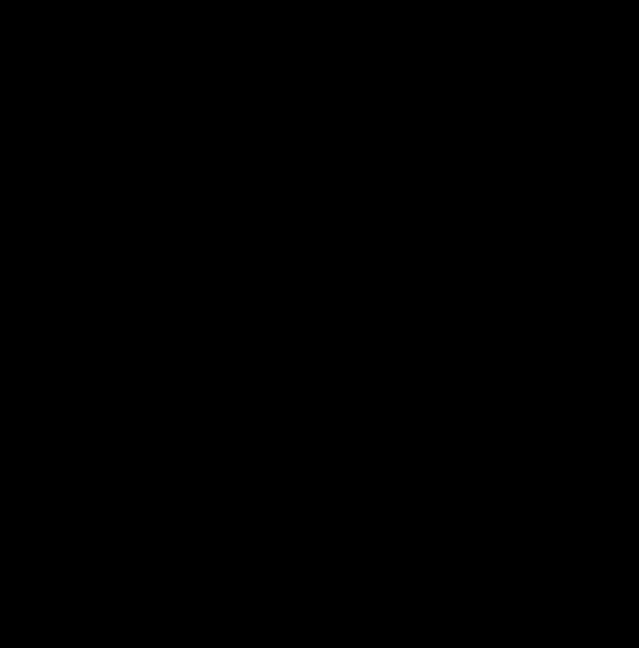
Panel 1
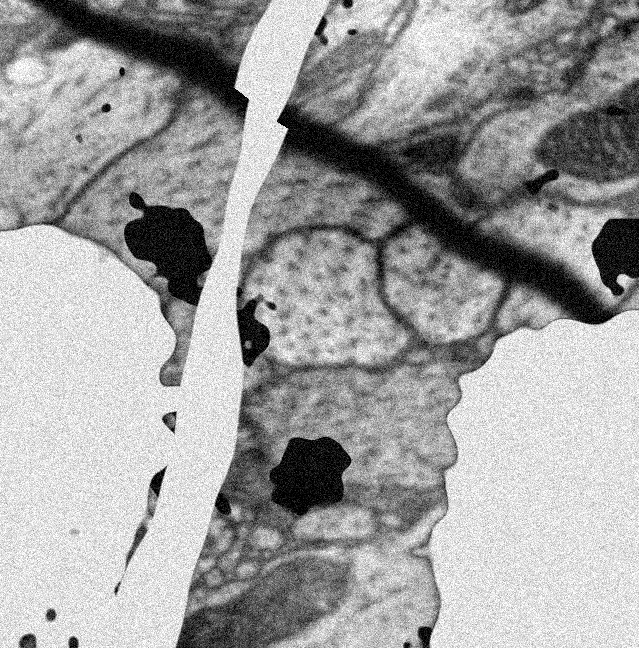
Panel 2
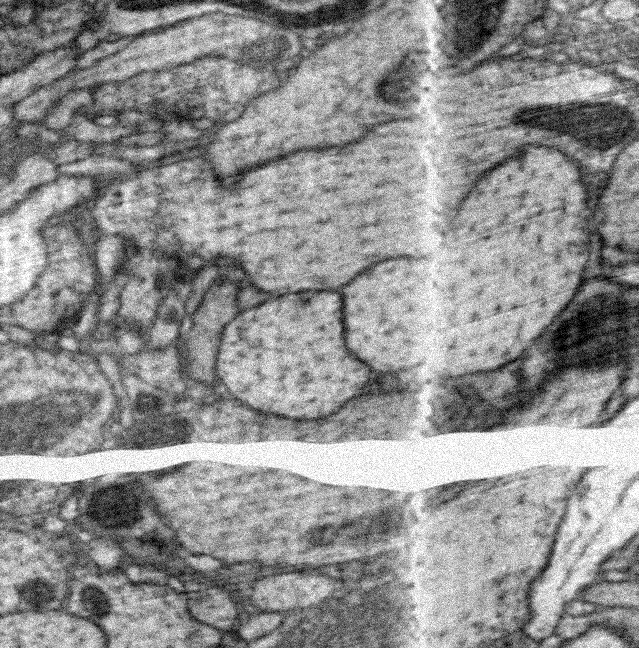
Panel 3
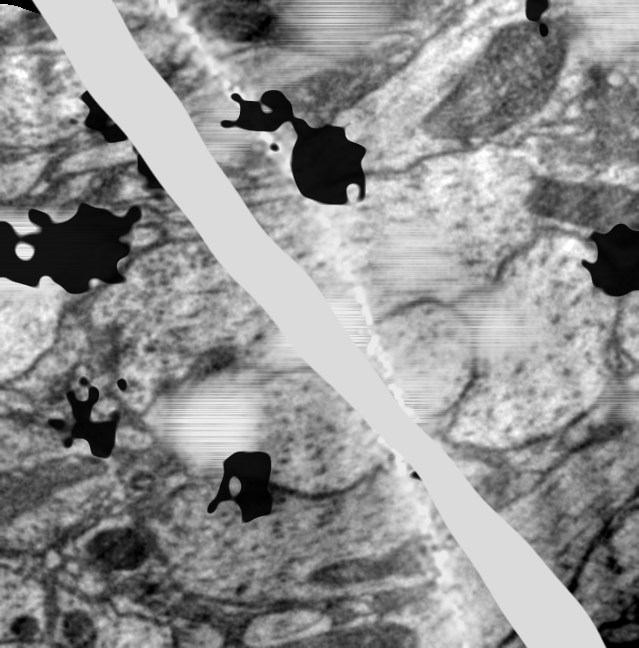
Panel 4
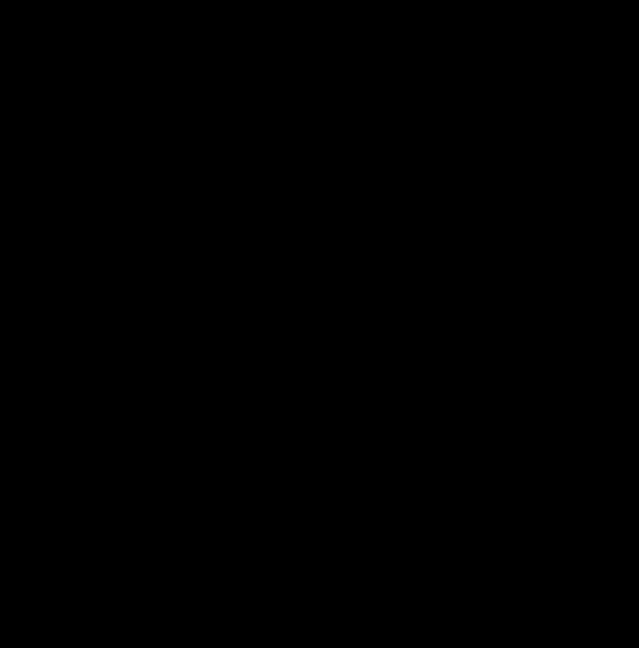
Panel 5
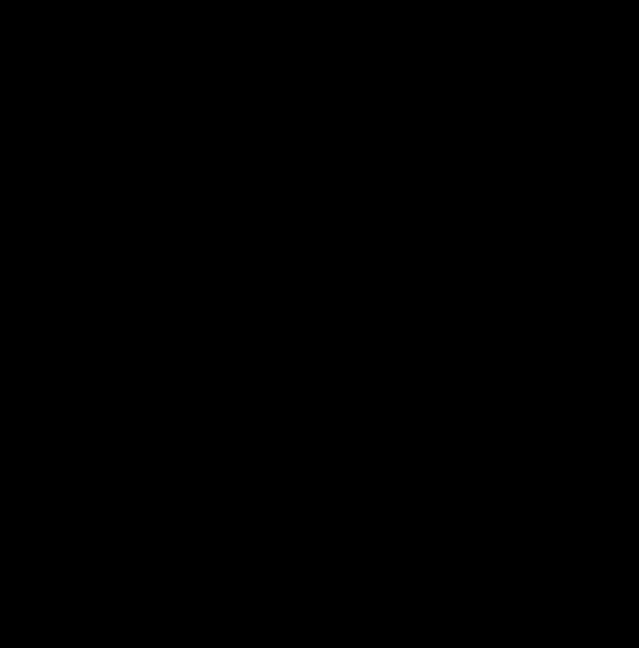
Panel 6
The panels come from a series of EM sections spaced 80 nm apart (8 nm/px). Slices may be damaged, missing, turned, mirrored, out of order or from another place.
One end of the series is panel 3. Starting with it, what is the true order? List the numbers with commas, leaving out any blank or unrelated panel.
3, 4, 2

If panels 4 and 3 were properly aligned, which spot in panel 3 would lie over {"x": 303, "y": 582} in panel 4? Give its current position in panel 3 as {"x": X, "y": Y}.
{"x": 313, "y": 537}

